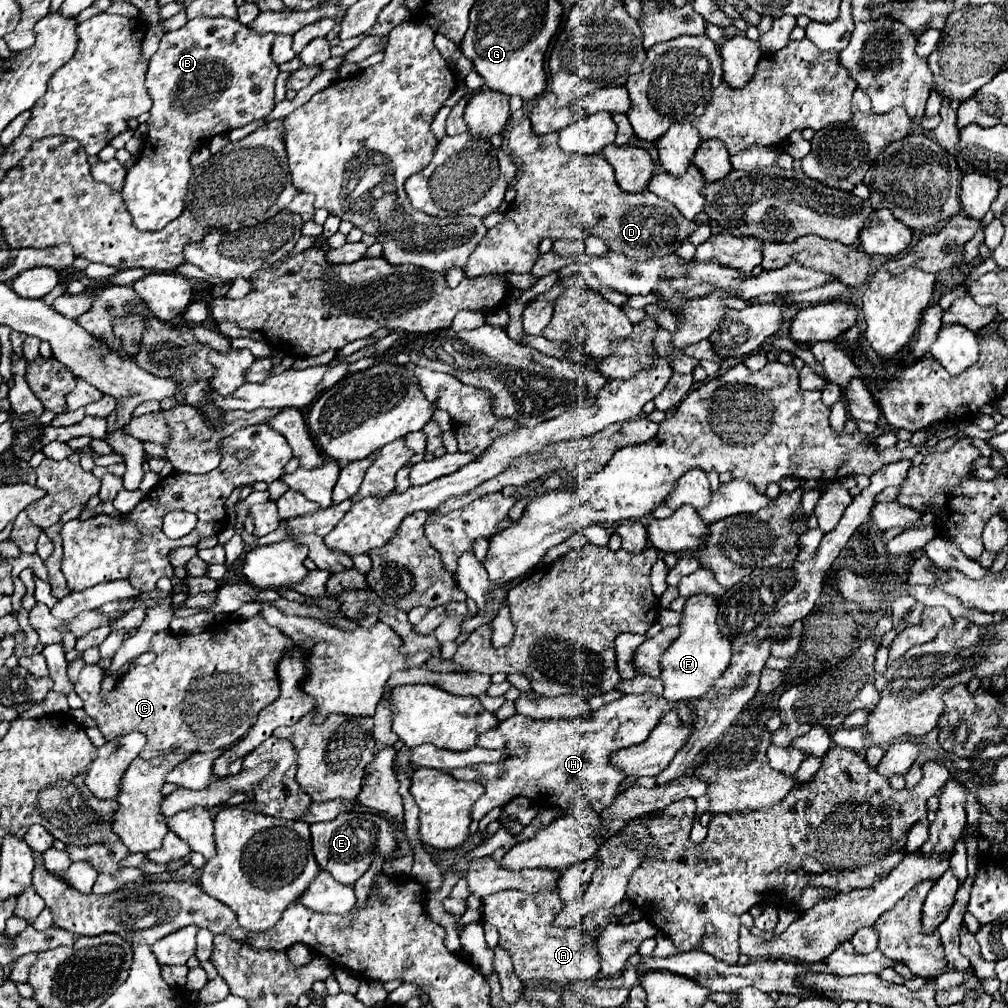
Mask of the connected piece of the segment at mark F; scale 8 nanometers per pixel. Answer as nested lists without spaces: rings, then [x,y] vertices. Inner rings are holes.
[[[692,595],[686,599],[680,635],[660,657],[660,681],[664,685],[666,701],[688,701],[702,697],[714,679],[718,679],[730,665],[730,639],[724,637],[716,627],[718,599],[714,595]]]

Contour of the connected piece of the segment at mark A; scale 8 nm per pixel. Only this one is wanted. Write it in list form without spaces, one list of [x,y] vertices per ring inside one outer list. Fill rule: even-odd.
[[[558,889],[556,891],[546,891],[544,895],[524,895],[522,891],[502,891],[502,893],[494,893],[488,895],[488,899],[484,899],[484,913],[482,919],[490,925],[494,925],[500,933],[500,945],[510,953],[512,963],[514,963],[514,971],[518,975],[520,981],[550,981],[550,983],[558,983],[562,987],[574,983],[574,981],[594,981],[600,973],[600,965],[596,959],[596,947],[592,947],[592,931],[598,927],[604,927],[608,923],[608,917],[612,915],[612,911],[596,911],[592,915],[588,915],[584,919],[584,925],[578,929],[560,929],[560,927],[552,927],[552,919],[562,911],[562,903],[560,903],[560,895]]]

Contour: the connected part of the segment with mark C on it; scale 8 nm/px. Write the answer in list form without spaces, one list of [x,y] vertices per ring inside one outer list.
[[[260,615],[246,621],[226,621],[213,626],[210,631],[208,628],[195,635],[160,631],[150,643],[150,649],[158,651],[158,659],[148,667],[130,669],[122,681],[116,683],[104,703],[84,703],[84,711],[96,721],[104,739],[114,739],[130,731],[144,733],[148,741],[140,751],[142,759],[154,759],[176,751],[206,753],[214,749],[228,749],[250,731],[250,727],[256,723],[258,711],[280,695],[276,667],[292,647],[292,639],[278,627],[270,627]]]

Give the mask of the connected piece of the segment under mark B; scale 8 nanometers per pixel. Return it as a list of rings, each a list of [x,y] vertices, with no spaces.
[[[202,17],[188,21],[178,31],[168,31],[160,49],[152,55],[148,67],[146,87],[154,101],[150,109],[148,135],[144,139],[136,165],[128,171],[122,197],[132,215],[132,221],[140,231],[160,231],[174,221],[184,209],[184,197],[192,175],[190,156],[200,141],[208,141],[218,133],[228,133],[254,119],[264,119],[274,109],[274,81],[278,77],[278,65],[270,57],[270,45],[274,35],[256,35],[238,19],[228,17]]]

